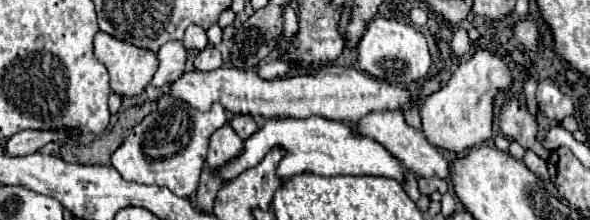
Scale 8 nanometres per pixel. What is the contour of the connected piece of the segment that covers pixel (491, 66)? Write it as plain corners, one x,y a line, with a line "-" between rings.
476,51
468,63
462,63
450,81
436,93
428,95
420,107
422,135
430,145
452,153
466,153
492,137
492,99
512,83
512,75
502,59
488,51

